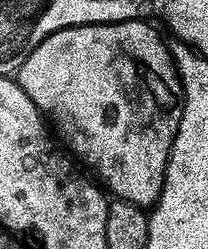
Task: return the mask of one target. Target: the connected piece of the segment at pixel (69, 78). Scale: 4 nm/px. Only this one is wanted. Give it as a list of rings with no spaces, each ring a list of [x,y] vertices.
[[[140,18],[116,24],[78,24],[62,28],[46,36],[29,58],[21,62],[17,73],[21,90],[33,98],[33,106],[39,108],[53,128],[55,123],[54,131],[57,136],[59,131],[58,139],[71,147],[70,155],[76,161],[84,160],[99,175],[98,183],[116,201],[135,204],[144,210],[159,200],[169,150],[183,113],[183,87],[171,61],[169,44],[159,37],[154,26]]]

